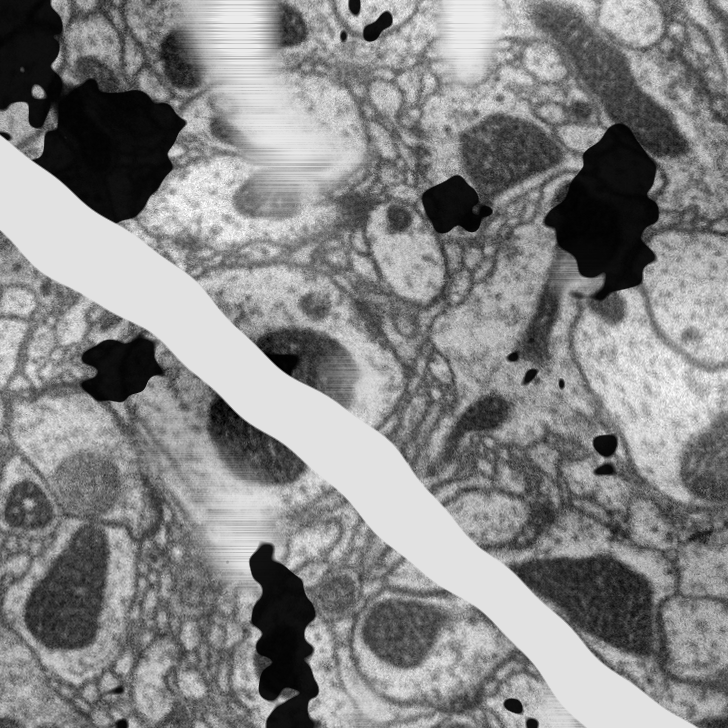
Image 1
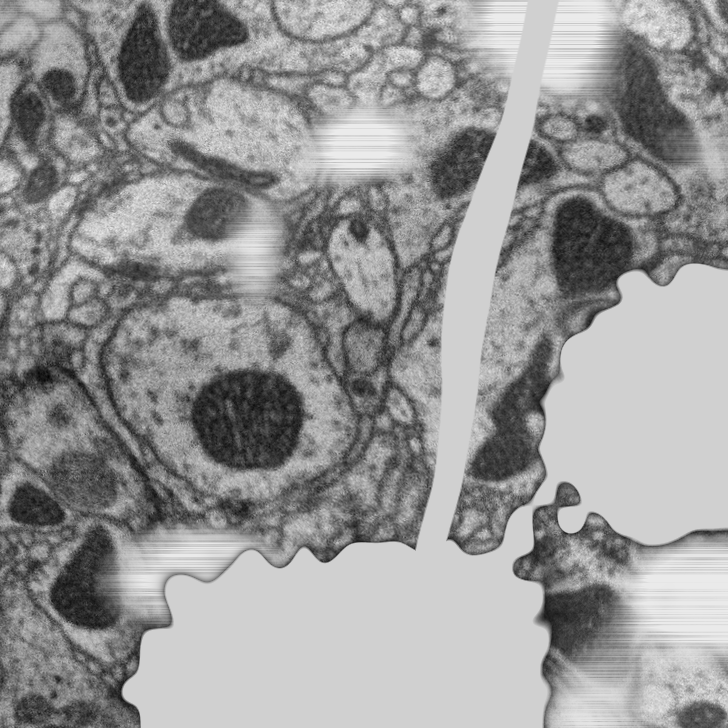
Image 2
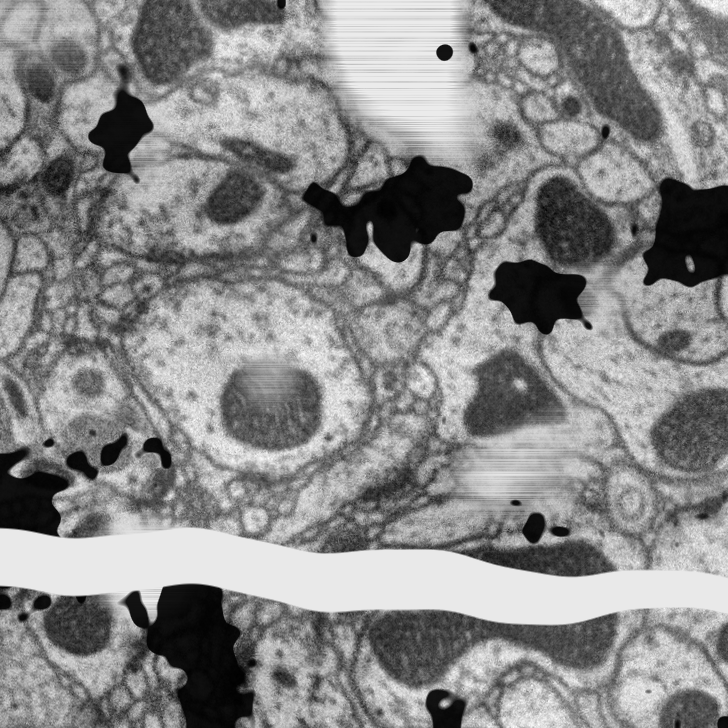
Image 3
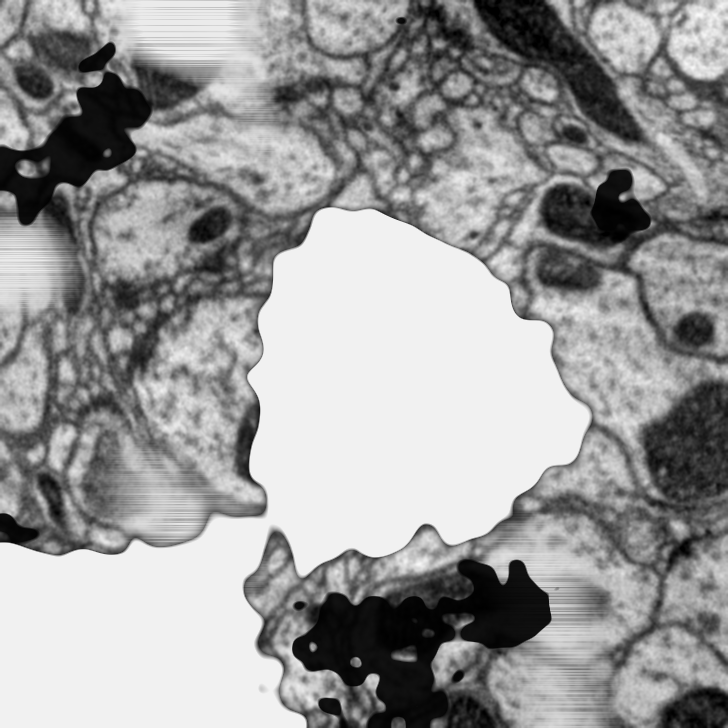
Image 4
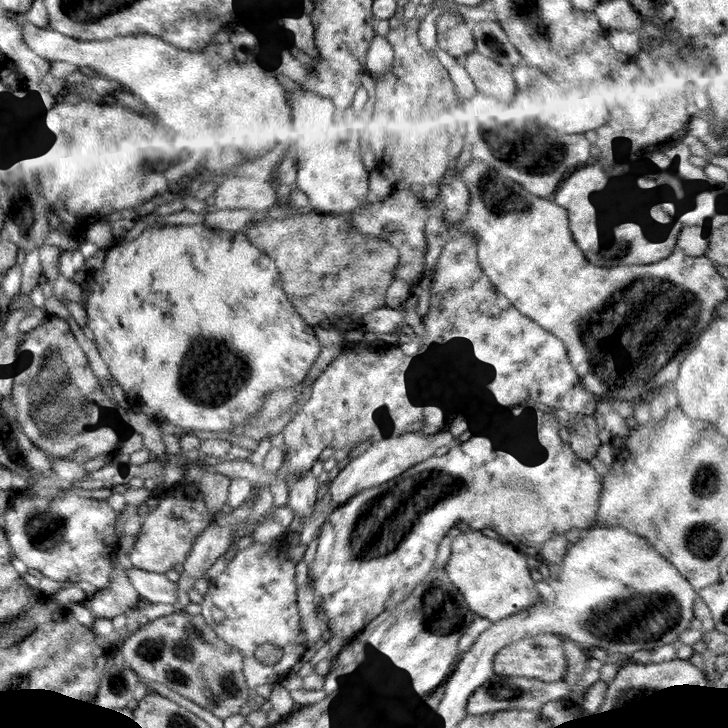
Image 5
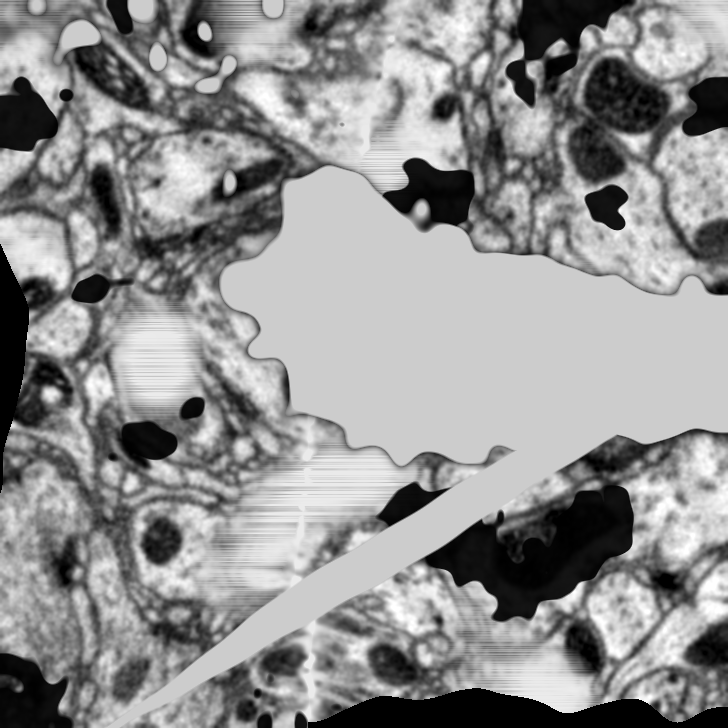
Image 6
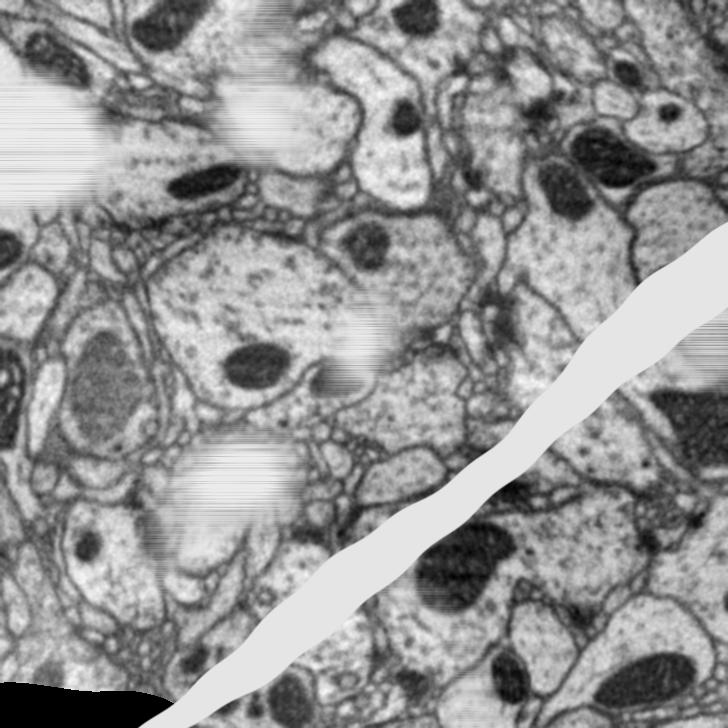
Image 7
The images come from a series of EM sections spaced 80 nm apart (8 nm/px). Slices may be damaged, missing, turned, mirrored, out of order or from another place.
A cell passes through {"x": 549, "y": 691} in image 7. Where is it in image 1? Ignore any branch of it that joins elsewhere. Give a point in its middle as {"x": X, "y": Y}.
{"x": 532, "y": 713}

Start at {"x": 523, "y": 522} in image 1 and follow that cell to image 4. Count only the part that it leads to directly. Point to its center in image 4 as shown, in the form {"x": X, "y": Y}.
{"x": 428, "y": 550}

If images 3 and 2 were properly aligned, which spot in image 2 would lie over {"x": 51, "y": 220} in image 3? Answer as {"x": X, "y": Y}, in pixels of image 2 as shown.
{"x": 18, "y": 240}

